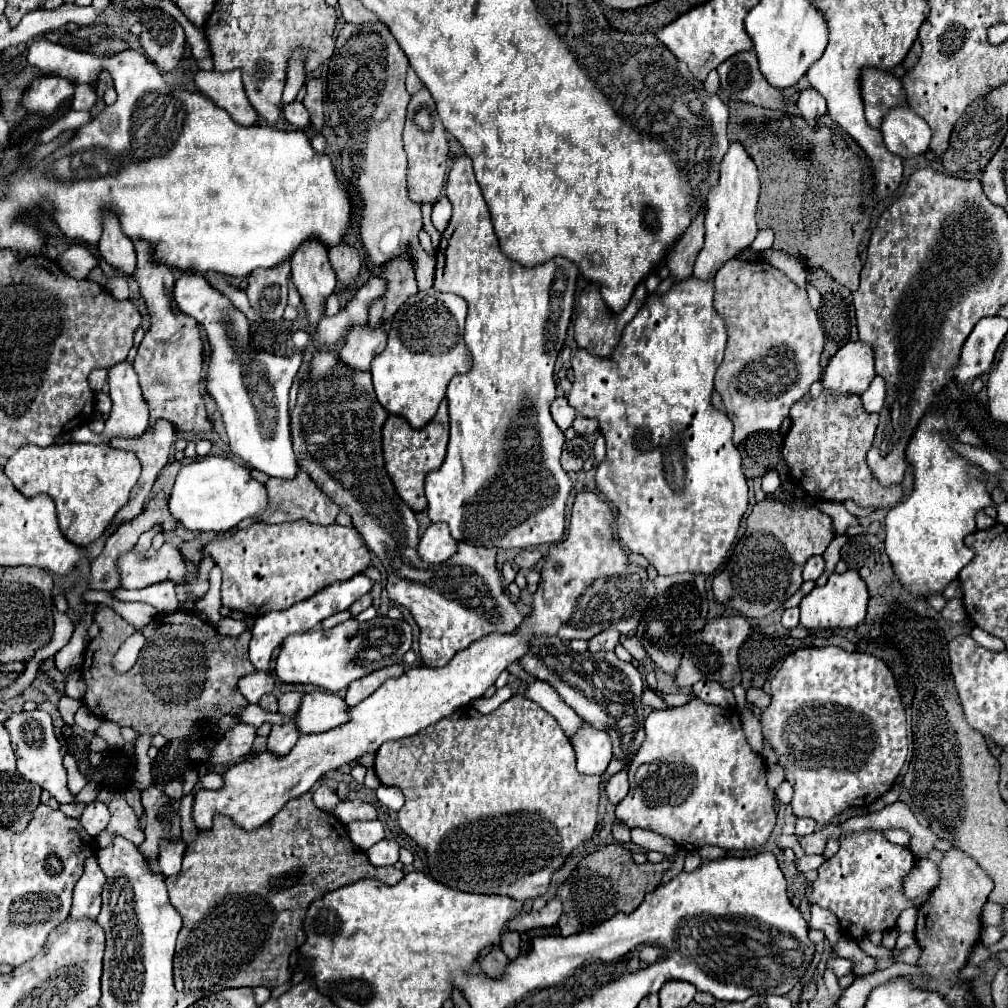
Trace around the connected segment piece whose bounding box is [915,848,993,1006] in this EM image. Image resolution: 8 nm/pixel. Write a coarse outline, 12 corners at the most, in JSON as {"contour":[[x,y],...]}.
{"contour":[[959,848],[921,906],[915,936],[929,990],[957,984],[993,882]]}

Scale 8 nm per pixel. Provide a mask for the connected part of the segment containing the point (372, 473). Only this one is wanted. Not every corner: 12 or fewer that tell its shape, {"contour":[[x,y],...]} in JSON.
{"contour":[[311,360],[291,414],[299,466],[353,518],[389,598],[445,666],[519,612],[495,548],[417,558],[383,462],[371,374]]}

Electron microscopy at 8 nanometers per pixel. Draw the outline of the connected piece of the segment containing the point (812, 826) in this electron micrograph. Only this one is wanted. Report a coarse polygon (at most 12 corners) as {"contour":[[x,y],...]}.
{"contour":[[797,818],[795,834],[807,836],[817,830],[813,818]]}

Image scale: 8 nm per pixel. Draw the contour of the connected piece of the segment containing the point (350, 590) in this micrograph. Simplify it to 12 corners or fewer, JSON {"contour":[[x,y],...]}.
{"contour":[[357,574],[255,620],[251,664],[269,672],[291,634],[347,610],[373,586]]}

